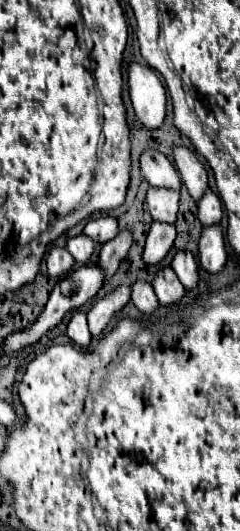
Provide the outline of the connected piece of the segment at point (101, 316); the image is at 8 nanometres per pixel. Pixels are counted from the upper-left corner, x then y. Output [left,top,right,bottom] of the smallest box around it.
[87,285,131,337]

